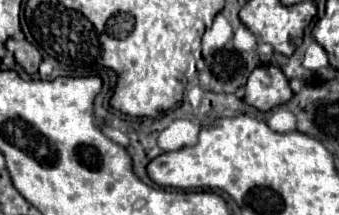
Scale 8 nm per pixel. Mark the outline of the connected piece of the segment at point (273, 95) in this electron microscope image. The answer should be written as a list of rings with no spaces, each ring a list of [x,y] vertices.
[[[274,64],[258,66],[246,82],[246,104],[260,112],[270,112],[272,108],[286,104],[292,98],[292,90],[284,72]]]

